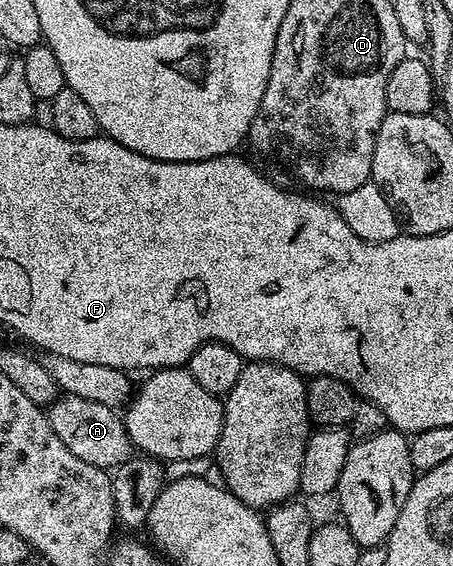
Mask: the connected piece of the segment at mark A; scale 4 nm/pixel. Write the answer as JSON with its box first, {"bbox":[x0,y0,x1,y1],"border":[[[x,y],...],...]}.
{"bbox":[47,395,133,469],"border":[[[63,395],[50,404],[47,419],[53,425],[53,433],[65,441],[69,453],[77,453],[77,457],[81,457],[81,461],[89,461],[89,465],[114,469],[132,458],[133,448],[127,436],[127,426],[123,423],[123,415],[114,407]]]}

